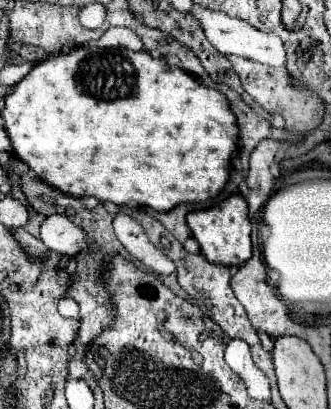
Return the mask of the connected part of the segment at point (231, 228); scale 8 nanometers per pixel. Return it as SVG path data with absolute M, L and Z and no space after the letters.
M232 194L218 206L196 210L188 214L188 226L192 230L192 236L198 240L202 254L212 264L222 266L242 266L242 262L250 260L252 256L252 244L250 244L250 220L248 220L248 204L240 194Z

